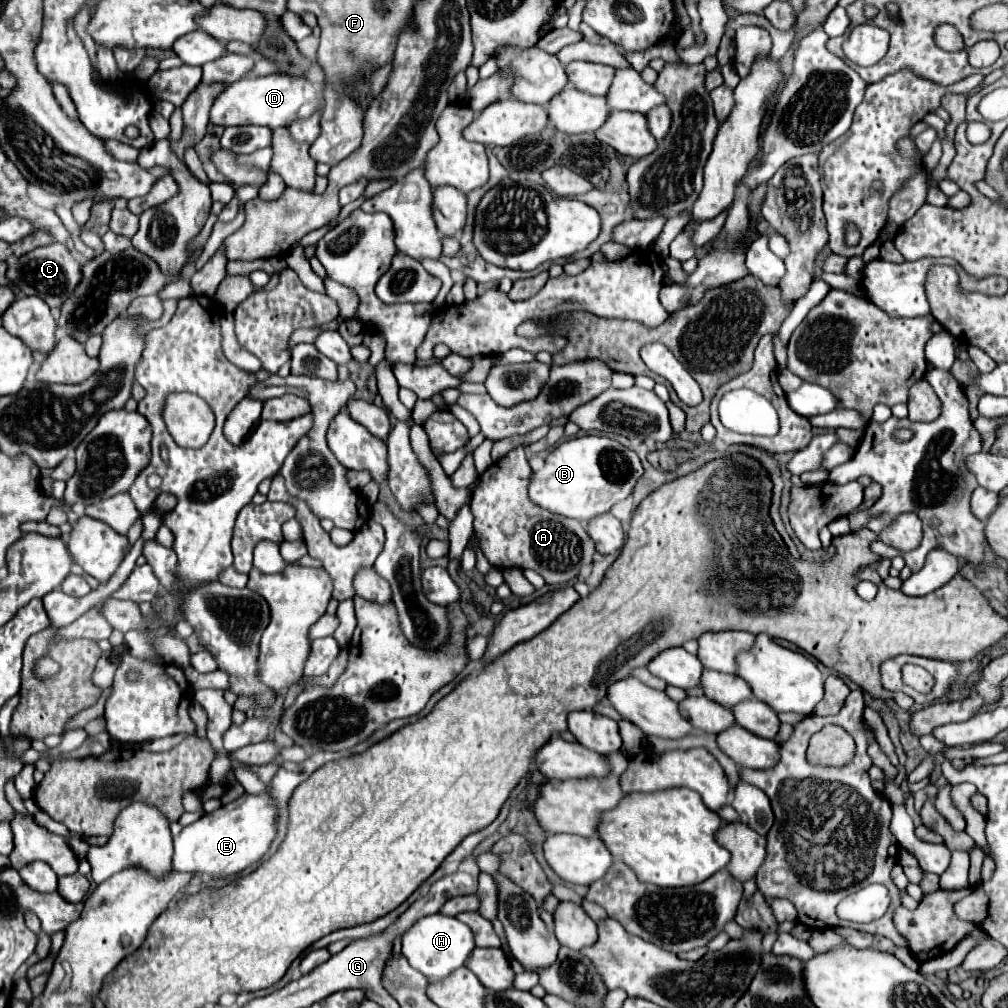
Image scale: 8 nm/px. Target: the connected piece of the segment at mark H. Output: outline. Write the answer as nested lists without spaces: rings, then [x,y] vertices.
[[[440,912],[420,918],[420,922],[414,922],[414,926],[410,926],[410,930],[402,936],[402,954],[406,956],[410,966],[422,972],[430,982],[440,980],[448,976],[452,970],[460,968],[472,950],[474,950],[472,930],[458,918],[444,916]]]

